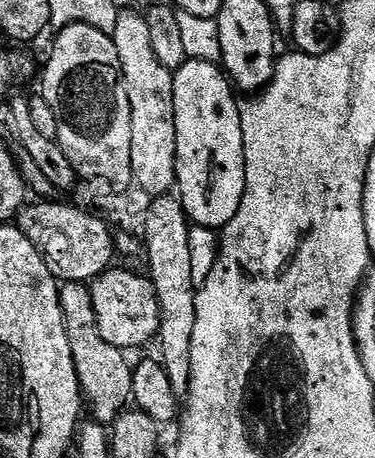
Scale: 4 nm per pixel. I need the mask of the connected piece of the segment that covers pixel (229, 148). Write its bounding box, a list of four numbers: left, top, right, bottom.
[173,59,247,230]

